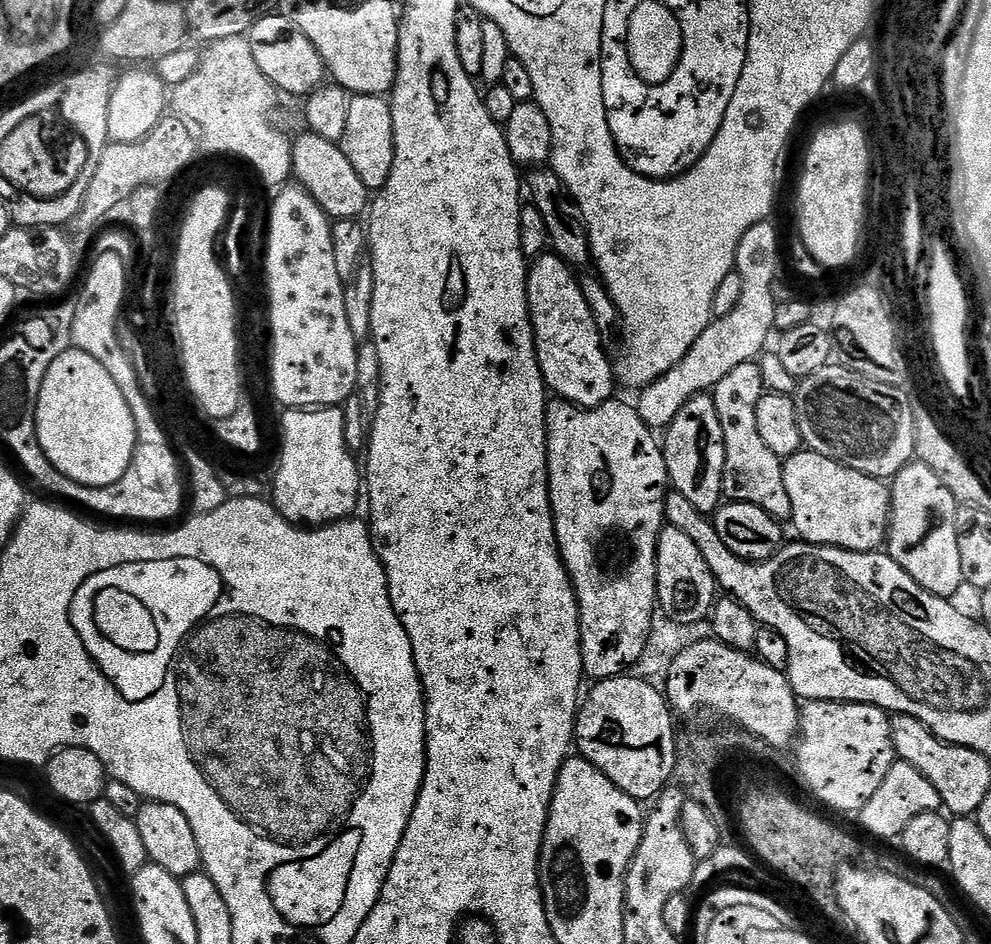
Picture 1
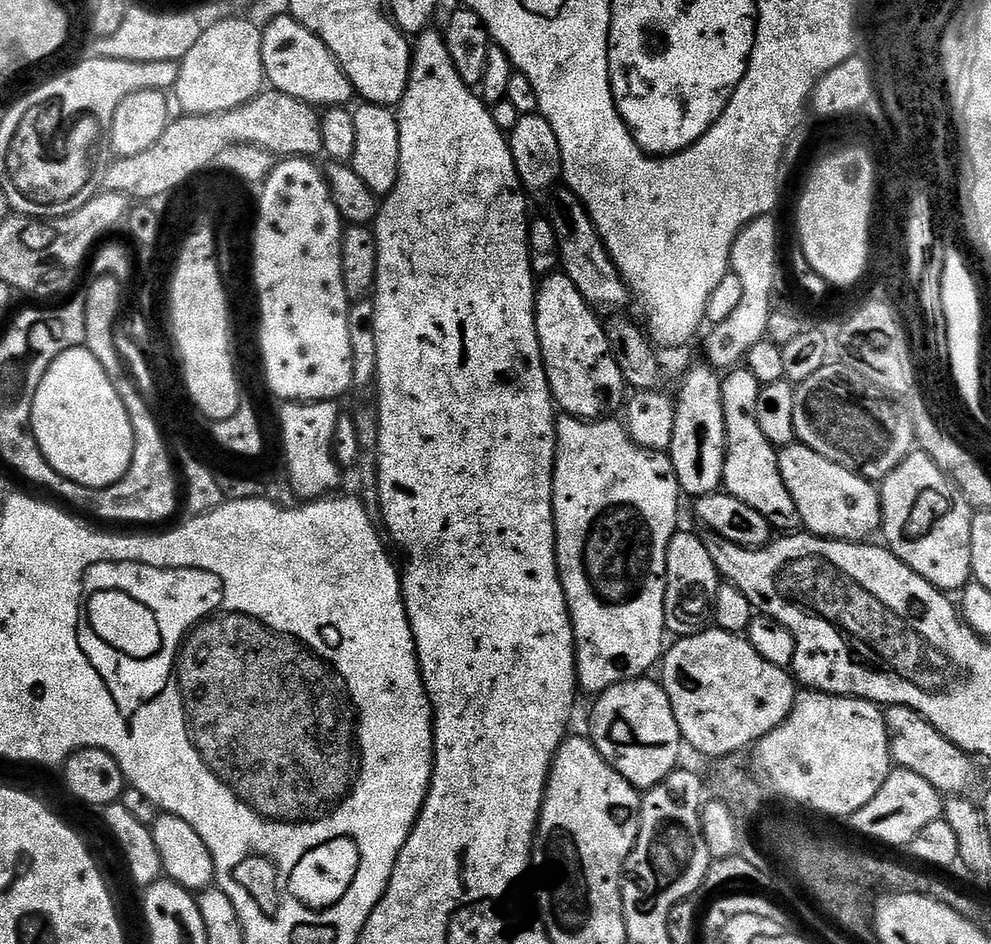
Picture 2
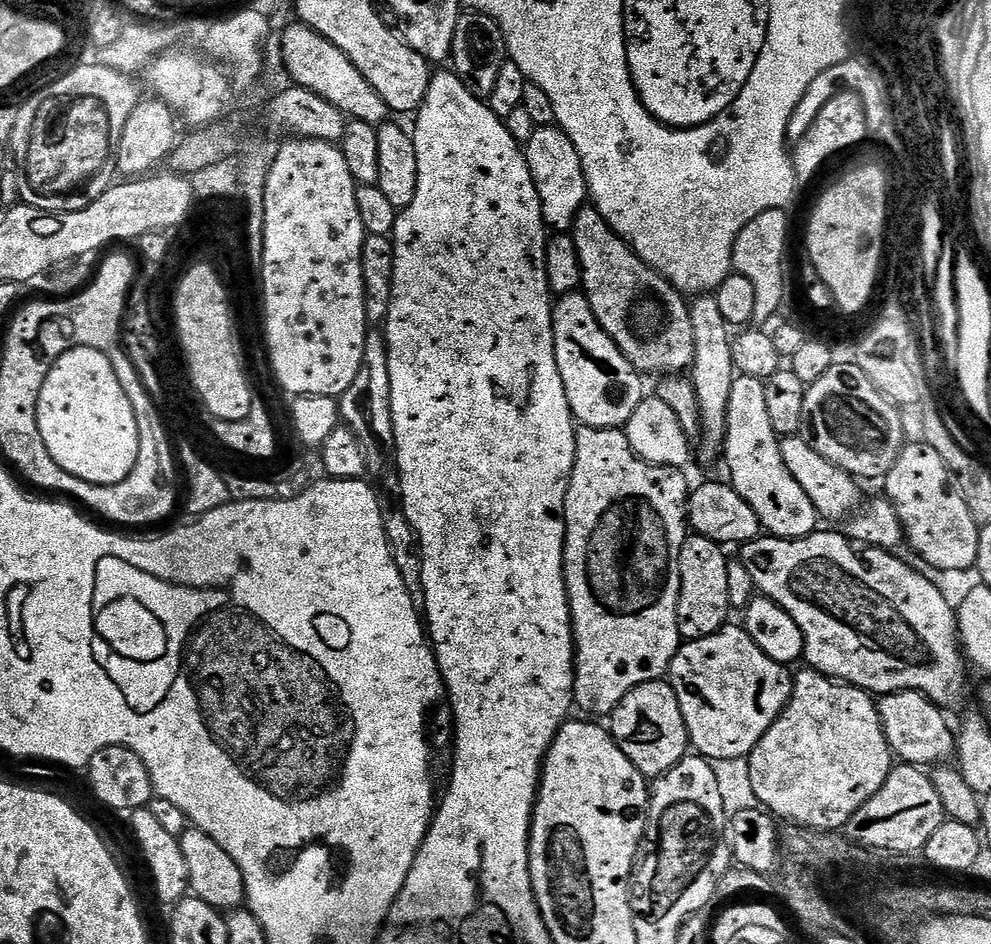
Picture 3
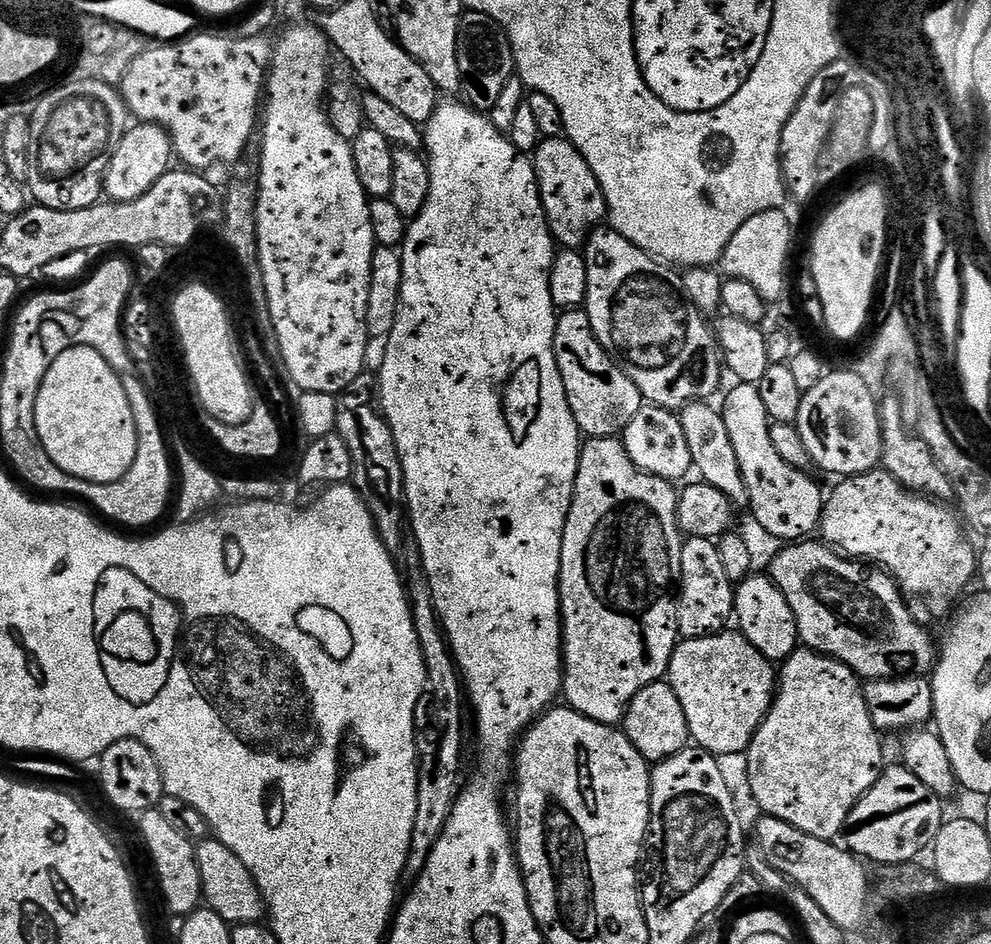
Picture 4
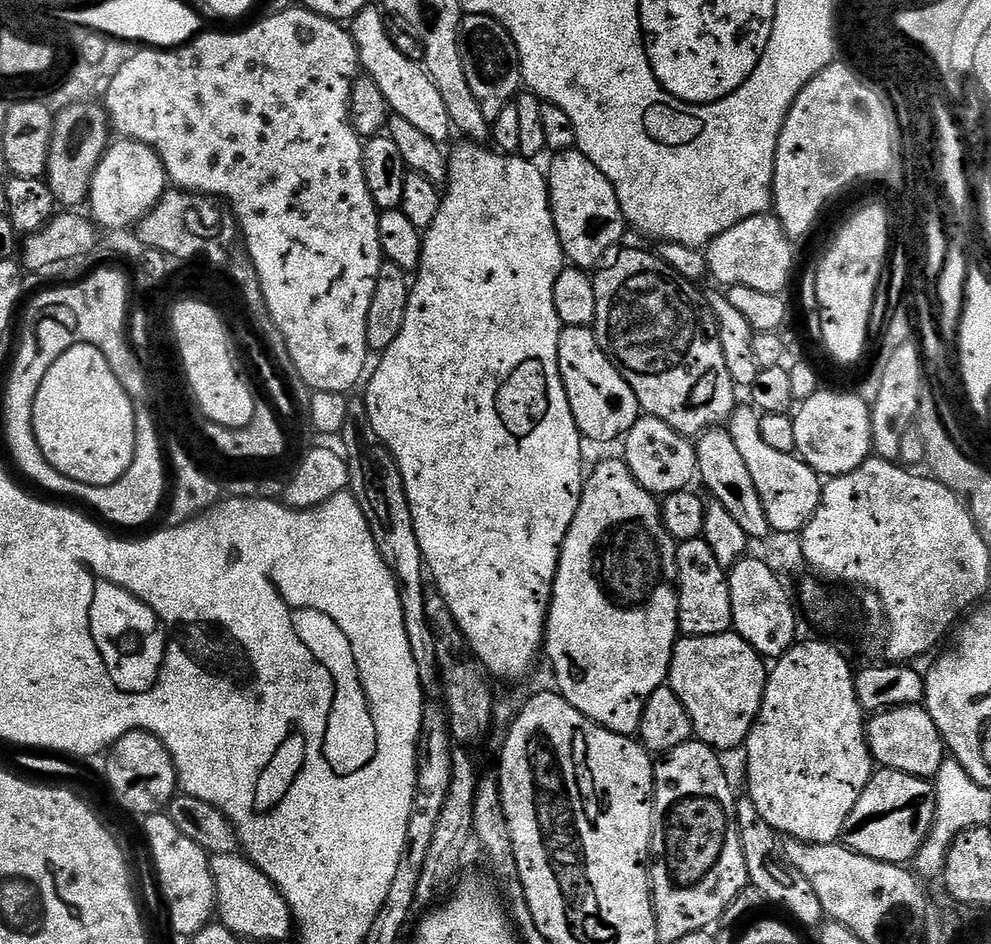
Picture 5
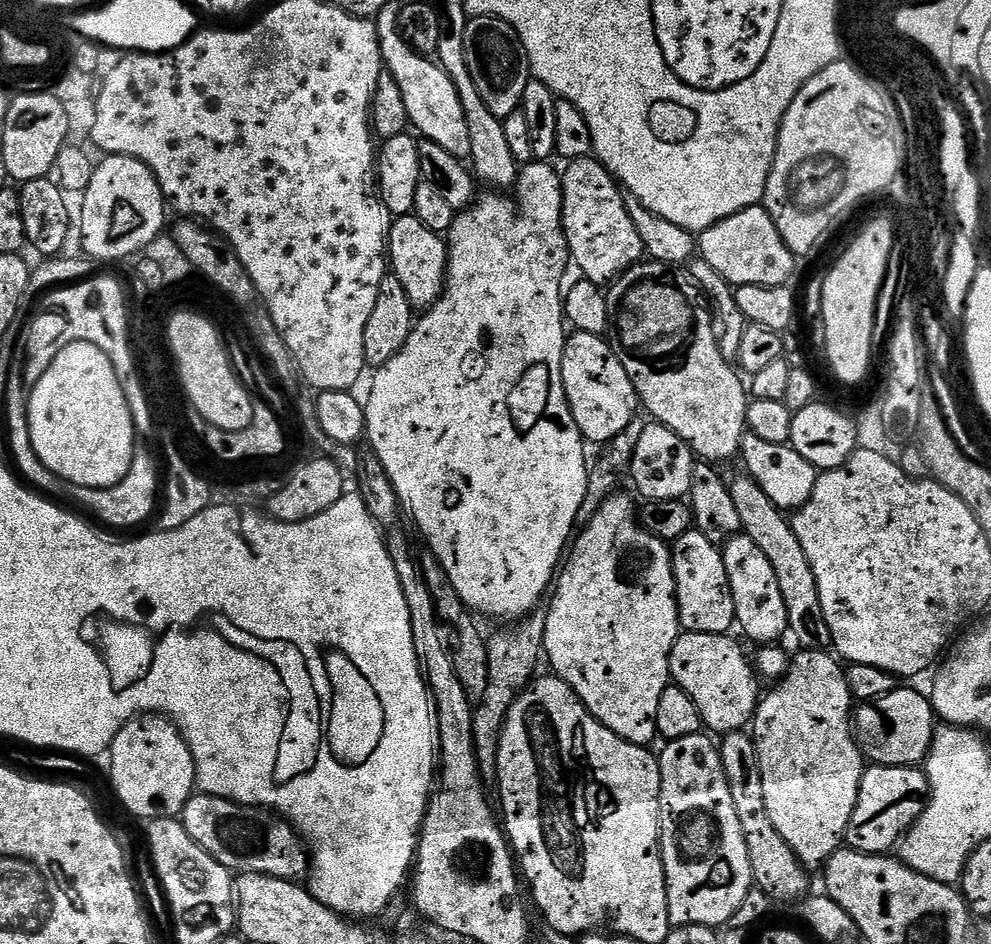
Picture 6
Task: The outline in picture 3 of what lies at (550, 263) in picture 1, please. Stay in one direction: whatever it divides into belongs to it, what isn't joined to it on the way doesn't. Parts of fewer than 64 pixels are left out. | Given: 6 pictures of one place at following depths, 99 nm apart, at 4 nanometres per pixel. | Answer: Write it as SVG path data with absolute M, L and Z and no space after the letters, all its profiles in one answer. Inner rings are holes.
M583 291L563 293L553 303L552 345L566 402L570 406L575 423L586 428L623 429L630 414L634 414L638 402L645 399L646 391L644 392L643 386L640 385L642 376L618 350L618 346L608 337L606 330L602 330L602 326L594 318L594 310L590 310L590 302L584 297Z

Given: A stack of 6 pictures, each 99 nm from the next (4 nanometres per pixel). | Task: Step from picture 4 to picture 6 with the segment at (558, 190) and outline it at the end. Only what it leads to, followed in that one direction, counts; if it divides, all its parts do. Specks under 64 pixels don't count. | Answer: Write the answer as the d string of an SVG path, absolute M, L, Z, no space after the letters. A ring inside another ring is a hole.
M583 156L581 160L571 161L571 163L569 163L565 168L568 169L563 169L562 179L560 182L560 185L562 186L562 218L564 219L564 237L568 243L568 254L571 263L575 265L575 267L576 264L580 267L579 275L583 277L583 279L601 286L611 285L612 281L618 279L625 270L634 267L635 264L641 263L646 256L642 238L638 238L638 230L634 230L634 222L630 222L630 214L626 210L626 202L624 201L625 193L622 191L620 185L616 183L616 177L611 176L604 168L603 164L592 156Z

